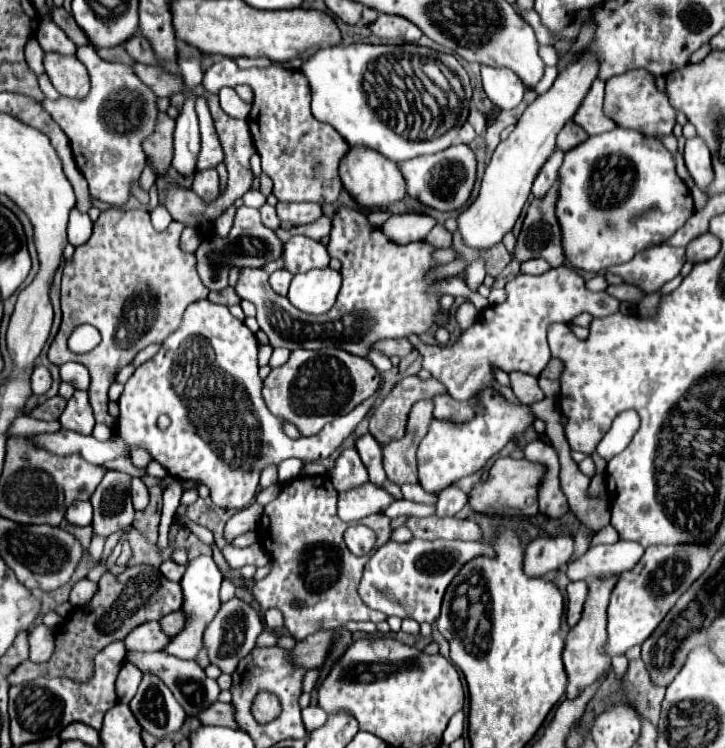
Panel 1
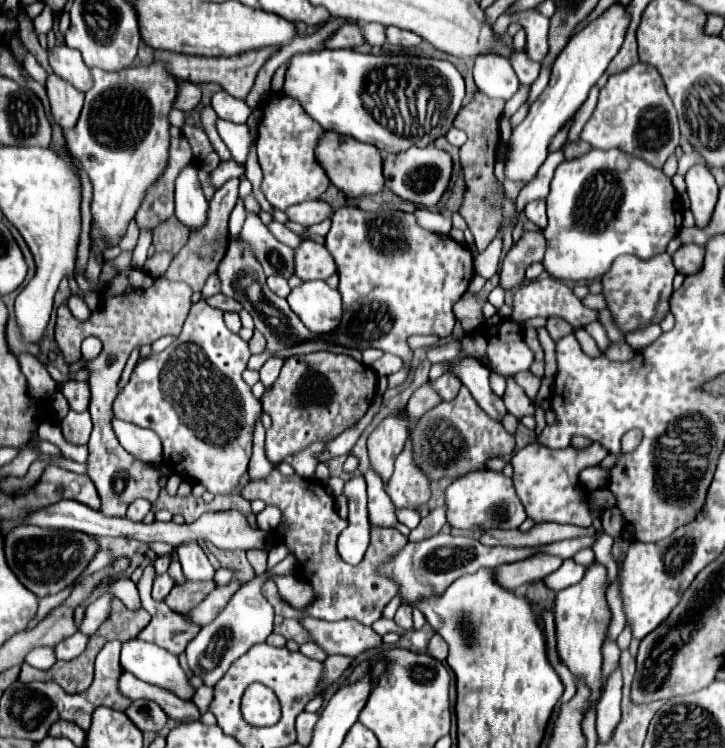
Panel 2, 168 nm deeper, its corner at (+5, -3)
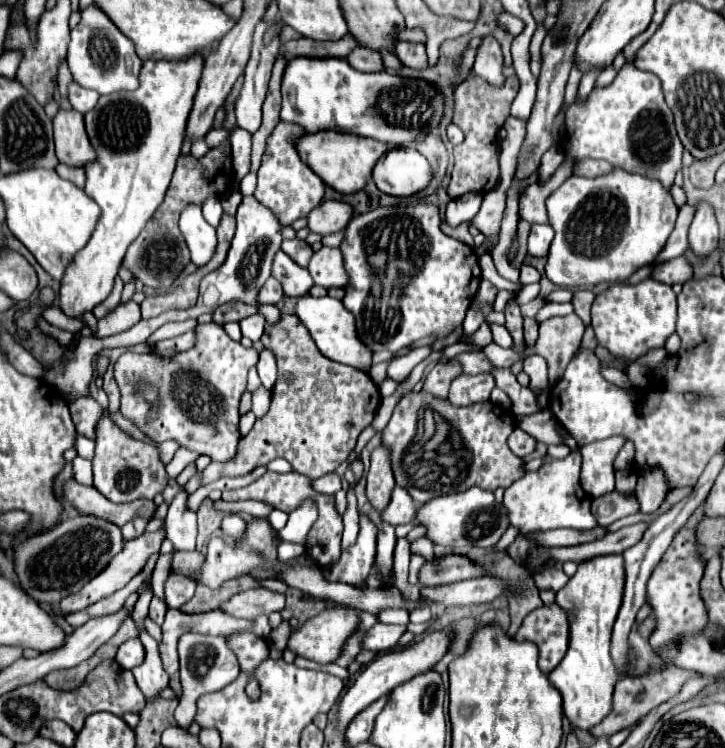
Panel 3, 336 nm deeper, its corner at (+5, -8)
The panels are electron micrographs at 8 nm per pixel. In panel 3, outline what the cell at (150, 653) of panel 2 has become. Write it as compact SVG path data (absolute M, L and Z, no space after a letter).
M132 638L132 640L124 642L124 644L118 648L116 662L118 662L122 668L132 670L132 668L134 668L134 666L138 666L142 660L144 660L144 648L142 648L140 640Z

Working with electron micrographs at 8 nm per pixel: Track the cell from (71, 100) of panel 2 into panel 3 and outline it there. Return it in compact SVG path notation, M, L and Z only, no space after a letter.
M60 110L54 118L56 156L62 164L84 168L96 160L96 152L84 130L84 116L76 110Z

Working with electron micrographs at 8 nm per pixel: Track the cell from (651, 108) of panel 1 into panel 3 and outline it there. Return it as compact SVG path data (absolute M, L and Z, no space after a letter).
M624 64L610 86L594 88L586 100L574 98L572 104L564 106L564 128L566 128L566 140L560 148L564 150L564 156L572 160L572 172L584 158L608 160L614 168L622 168L646 178L656 178L670 192L674 184L674 176L682 168L684 148L676 134L672 112L664 102L660 80L650 72L638 70L634 64Z

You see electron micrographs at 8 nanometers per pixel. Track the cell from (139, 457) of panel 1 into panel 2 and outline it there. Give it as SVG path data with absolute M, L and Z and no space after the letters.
M116 417L112 419L112 427L114 427L114 433L116 433L120 445L128 453L132 453L136 459L146 461L146 463L162 461L162 443L154 431L136 427L136 425L120 421Z

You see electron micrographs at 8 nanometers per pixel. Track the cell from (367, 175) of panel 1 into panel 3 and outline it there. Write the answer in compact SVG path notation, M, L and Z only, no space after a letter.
M322 130L314 134L304 134L304 138L296 138L296 148L304 164L310 166L310 170L316 170L320 178L334 190L342 194L352 194L364 188L366 178L372 174L372 168L376 160L390 150L390 146L384 146L382 142L376 142L374 138L360 138L356 134L340 134L334 130Z

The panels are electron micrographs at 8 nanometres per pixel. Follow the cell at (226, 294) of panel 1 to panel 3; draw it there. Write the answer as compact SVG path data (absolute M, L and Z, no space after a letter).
M226 302L220 308L214 310L212 318L216 324L226 324L226 322L240 322L246 316L256 314L256 306L248 306L244 302Z

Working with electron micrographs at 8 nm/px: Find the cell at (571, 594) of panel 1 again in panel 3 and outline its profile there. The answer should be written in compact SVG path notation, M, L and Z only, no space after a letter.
M608 554L584 560L568 584L558 590L556 604L570 614L570 648L560 666L548 674L554 688L562 694L564 716L580 730L600 724L612 710L614 686L620 680L610 658L610 640L616 614L624 594L624 558Z

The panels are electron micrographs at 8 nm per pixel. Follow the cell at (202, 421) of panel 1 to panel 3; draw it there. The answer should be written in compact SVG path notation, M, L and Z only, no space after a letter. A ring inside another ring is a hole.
M216 322L198 324L196 340L198 342L192 350L178 352L174 358L124 352L114 364L114 378L122 392L120 412L154 442L172 438L188 450L206 454L218 462L228 462L234 458L240 440L238 404L246 390L248 370L258 362L258 352L234 342ZM136 378L148 378L160 386L162 404L158 412L152 412L150 406L132 392Z

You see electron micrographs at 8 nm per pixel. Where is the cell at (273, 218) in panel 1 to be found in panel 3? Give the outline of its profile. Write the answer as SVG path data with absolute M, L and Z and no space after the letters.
M284 240L282 242L282 250L298 264L298 266L308 266L310 258L312 258L312 248L306 240Z

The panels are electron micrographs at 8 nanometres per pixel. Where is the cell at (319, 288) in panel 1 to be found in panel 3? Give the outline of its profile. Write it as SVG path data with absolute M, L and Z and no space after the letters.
M306 294L306 296L298 298L296 316L308 328L312 340L316 342L318 350L326 358L330 358L334 362L340 362L340 364L346 364L346 366L352 366L356 370L368 372L368 368L372 366L372 352L368 350L368 346L364 346L360 342L360 338L356 338L356 320L354 320L352 312L348 312L340 300L330 298L330 296L314 298L314 296Z

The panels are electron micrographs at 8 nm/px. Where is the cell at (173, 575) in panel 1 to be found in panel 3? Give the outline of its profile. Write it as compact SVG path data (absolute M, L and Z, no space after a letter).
M152 598L152 602L150 602L150 612L148 612L148 616L150 616L150 620L152 622L156 622L158 626L164 622L164 614L166 614L166 610L168 610L168 606L166 606L166 602L162 602L160 598Z

